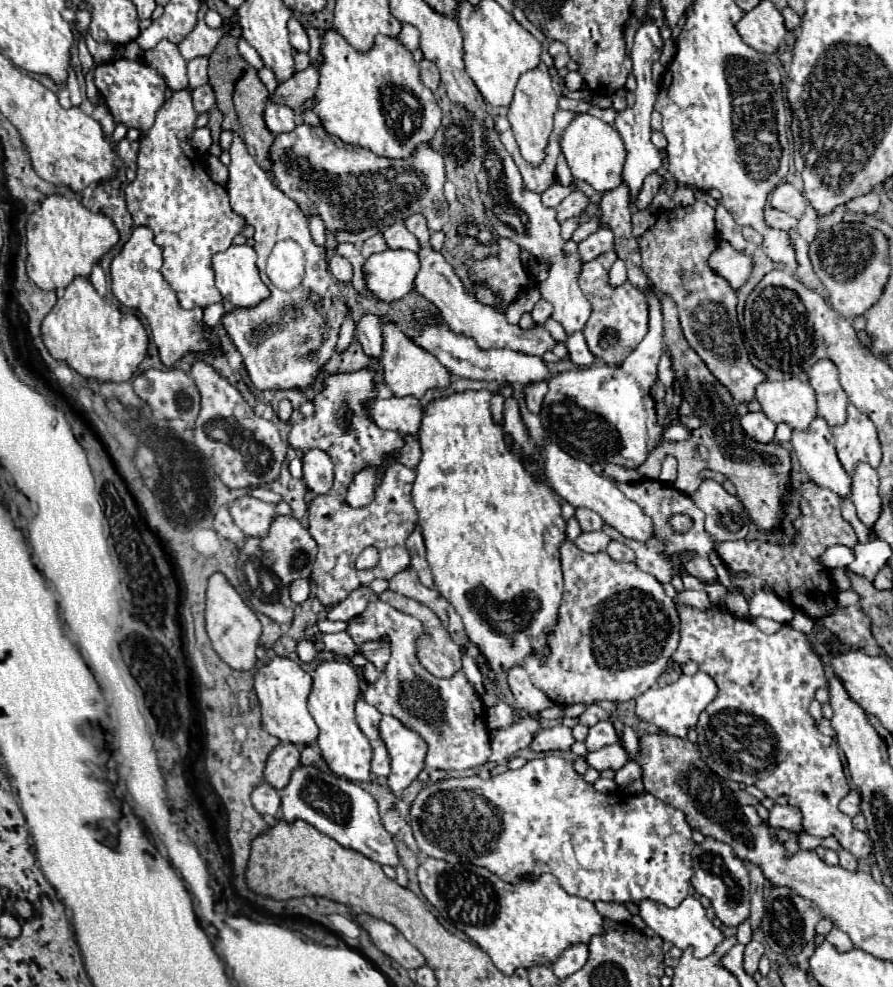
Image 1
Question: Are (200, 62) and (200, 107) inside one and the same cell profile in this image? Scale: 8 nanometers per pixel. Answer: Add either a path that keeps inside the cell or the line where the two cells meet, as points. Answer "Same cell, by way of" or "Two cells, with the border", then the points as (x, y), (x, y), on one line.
Two cells, with the border (190, 90), (197, 89), (197, 87), (200, 87), (201, 85), (208, 84)

